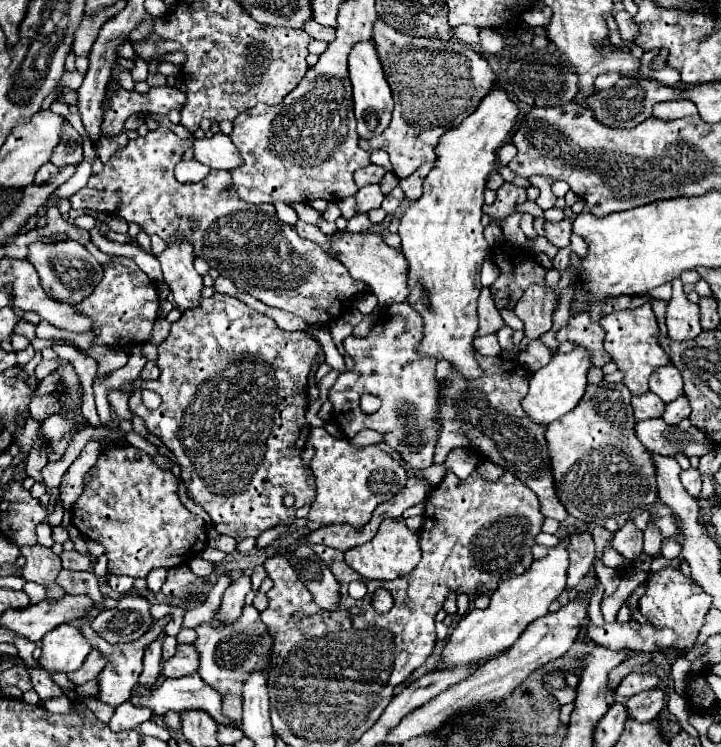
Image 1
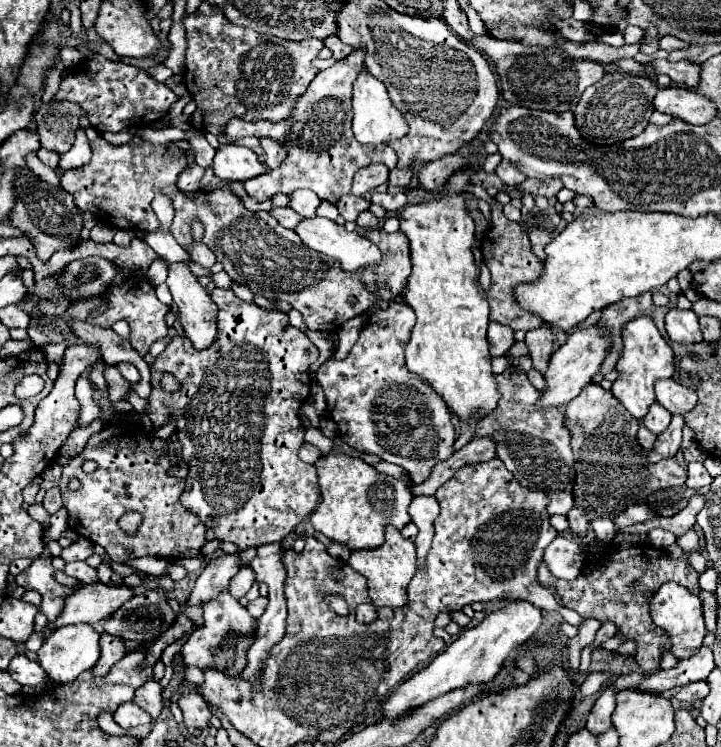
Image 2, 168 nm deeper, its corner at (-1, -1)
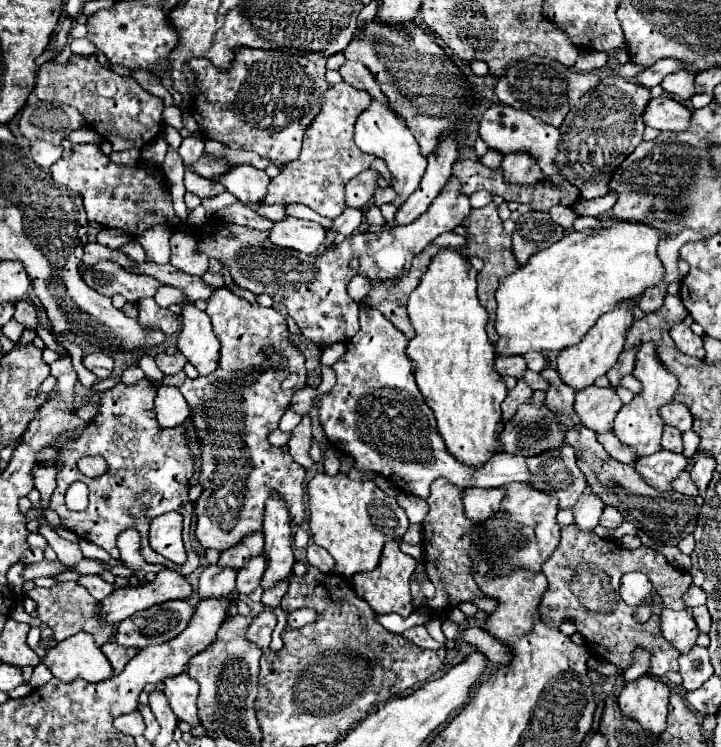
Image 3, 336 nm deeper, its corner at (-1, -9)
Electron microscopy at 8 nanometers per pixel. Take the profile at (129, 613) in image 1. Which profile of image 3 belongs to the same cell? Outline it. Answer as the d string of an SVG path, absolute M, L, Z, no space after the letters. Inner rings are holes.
M165 601L161 605L153 605L121 621L115 629L115 641L135 649L165 643L187 627L193 613L195 611L187 601Z

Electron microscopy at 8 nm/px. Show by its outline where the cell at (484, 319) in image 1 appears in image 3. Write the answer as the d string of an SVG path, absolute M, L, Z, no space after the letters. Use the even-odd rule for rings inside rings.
M495 355L495 371L497 373L501 373L501 375L511 375L511 377L521 377L523 375L523 371L527 369L525 367L525 361L523 361L523 357L499 357L499 355Z

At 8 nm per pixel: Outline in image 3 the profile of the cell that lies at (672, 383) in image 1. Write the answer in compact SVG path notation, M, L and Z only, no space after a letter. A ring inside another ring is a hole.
M677 401L661 405L659 415L663 417L665 423L677 427L679 431L689 431L693 425L693 417L689 415L689 407L685 407L683 403L677 403Z

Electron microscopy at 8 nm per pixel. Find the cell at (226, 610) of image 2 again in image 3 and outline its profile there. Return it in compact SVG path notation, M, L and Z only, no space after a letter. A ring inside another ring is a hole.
M209 565L199 577L199 599L213 599L213 597L229 597L235 589L235 575L237 571L219 565Z

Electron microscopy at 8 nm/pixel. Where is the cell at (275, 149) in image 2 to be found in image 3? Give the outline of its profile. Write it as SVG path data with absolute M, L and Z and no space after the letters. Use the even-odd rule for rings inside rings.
M237 47L227 69L217 69L209 59L203 57L193 57L187 61L187 65L197 77L197 95L191 105L191 115L195 117L203 137L215 139L231 149L255 151L259 157L269 159L275 167L283 167L299 157L303 133L319 113L321 97L329 87L325 81L325 59L311 61L303 55L291 55L279 49Z

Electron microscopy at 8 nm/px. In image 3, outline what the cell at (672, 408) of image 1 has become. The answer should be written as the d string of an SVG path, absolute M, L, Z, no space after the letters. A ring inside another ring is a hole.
M657 451L635 463L637 473L657 491L671 491L671 481L687 467L687 457L673 451Z

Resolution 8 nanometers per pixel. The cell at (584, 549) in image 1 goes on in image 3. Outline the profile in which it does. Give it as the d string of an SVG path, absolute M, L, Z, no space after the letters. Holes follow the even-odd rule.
M587 489L571 509L577 529L579 531L595 531L595 527L599 525L599 517L601 517L603 507L605 507L605 503L595 493L591 493Z

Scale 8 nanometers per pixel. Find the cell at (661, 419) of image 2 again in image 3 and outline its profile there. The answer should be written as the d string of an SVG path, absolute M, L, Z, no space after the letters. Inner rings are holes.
M665 425L665 427L663 427L663 437L661 437L661 447L663 447L663 449L669 449L669 451L675 451L675 453L681 453L681 451L683 451L681 433L679 433L675 427Z

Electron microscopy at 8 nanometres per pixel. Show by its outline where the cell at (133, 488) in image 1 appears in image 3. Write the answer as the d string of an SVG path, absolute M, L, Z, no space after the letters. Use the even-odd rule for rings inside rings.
M141 379L137 385L127 387L125 383L117 383L113 389L101 393L97 417L89 423L83 435L65 445L59 455L57 463L61 465L57 475L57 489L51 495L49 509L53 509L61 517L61 525L81 539L87 539L99 547L103 547L113 559L119 559L119 549L115 545L117 535L127 527L137 527L141 533L141 555L147 563L161 563L179 575L189 575L199 567L201 555L191 547L189 539L189 525L193 515L193 503L187 497L189 479L193 475L193 457L187 447L185 429L161 429L155 419L155 389L149 379ZM81 457L103 457L107 461L107 471L99 477L85 477L77 469L77 461ZM73 481L83 481L89 487L89 505L85 511L69 511L65 507L63 495ZM167 511L183 511L185 517L185 551L187 561L183 565L171 563L163 555L151 549L149 545L149 523L157 515Z

